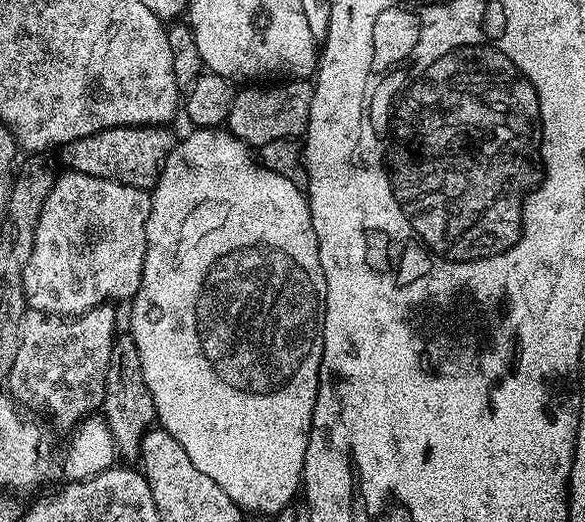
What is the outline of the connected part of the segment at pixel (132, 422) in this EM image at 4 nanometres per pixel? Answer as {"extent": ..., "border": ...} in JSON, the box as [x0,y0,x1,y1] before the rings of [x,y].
{"extent":[101,334,156,461],"border":[[[130,334],[116,335],[113,350],[109,350],[109,370],[105,374],[101,415],[113,434],[116,453],[127,459],[124,461],[138,461],[141,438],[156,423],[156,419],[153,398],[149,394],[149,386],[145,386],[145,374],[141,374],[141,354],[137,354],[137,342]]]}

